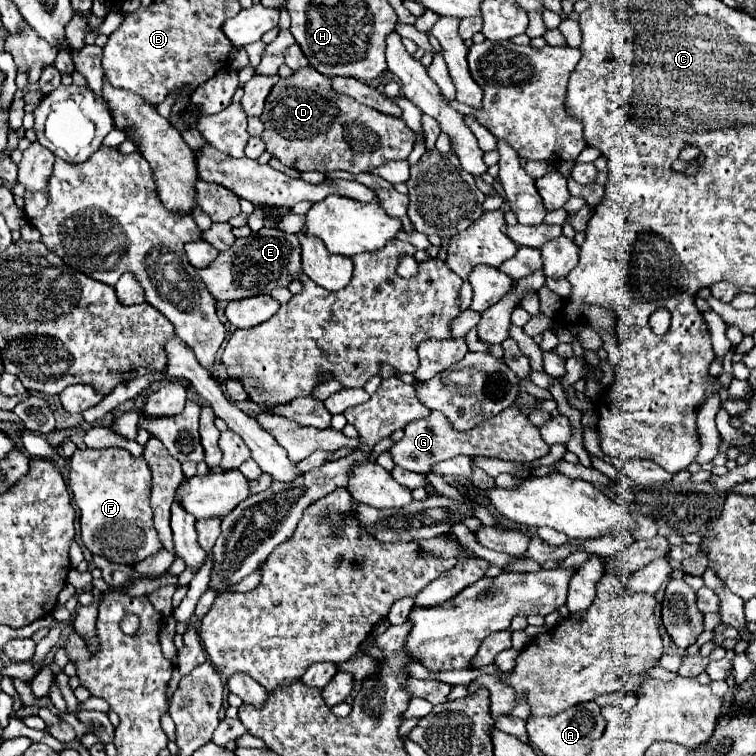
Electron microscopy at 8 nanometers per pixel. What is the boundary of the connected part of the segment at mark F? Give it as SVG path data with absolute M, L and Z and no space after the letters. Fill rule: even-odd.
M79 449L69 461L69 487L81 511L81 539L93 553L111 563L135 565L159 553L161 541L153 527L149 507L151 469L143 457L133 457L127 449Z

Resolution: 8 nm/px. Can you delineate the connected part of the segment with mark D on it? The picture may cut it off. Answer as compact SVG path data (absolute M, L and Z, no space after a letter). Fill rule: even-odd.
M311 67L299 69L291 77L277 81L277 85L271 89L265 101L261 121L265 125L265 133L261 135L261 139L265 141L267 151L273 157L277 157L283 165L293 167L301 173L303 171L321 171L321 173L349 171L357 175L357 173L381 167L387 161L407 159L407 155L413 151L413 139L415 139L415 133L405 125L401 117L385 115L373 107L357 103L355 99L347 95L329 93L329 79L313 71Z

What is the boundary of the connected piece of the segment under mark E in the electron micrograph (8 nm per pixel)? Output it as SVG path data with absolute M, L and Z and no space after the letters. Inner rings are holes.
M263 227L249 237L237 239L229 251L219 253L219 257L207 269L197 271L207 289L215 299L235 301L247 299L261 293L271 293L277 287L289 287L301 273L301 243L297 235L287 235L279 229Z

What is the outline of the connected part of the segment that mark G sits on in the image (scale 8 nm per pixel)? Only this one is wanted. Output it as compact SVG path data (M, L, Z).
M517 405L507 407L499 415L479 423L469 431L457 431L451 423L441 417L441 413L431 411L427 419L415 419L407 423L403 429L403 437L389 449L395 465L415 471L415 473L429 473L431 465L437 461L445 461L457 455L485 455L485 457L499 457L509 461L533 461L549 453L549 445L541 439L539 429L529 421L527 411L521 411Z

